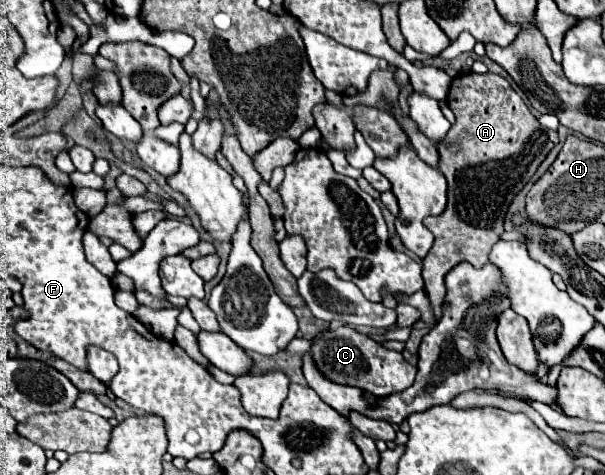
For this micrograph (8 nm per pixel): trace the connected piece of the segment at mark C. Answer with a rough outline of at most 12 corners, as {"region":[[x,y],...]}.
{"region":[[350,329],[312,341],[314,365],[332,383],[374,397],[404,391],[416,367]]}

